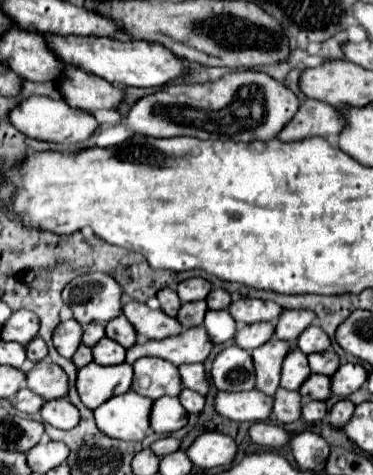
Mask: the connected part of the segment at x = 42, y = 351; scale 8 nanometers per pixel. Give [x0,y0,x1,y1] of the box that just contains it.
[26,337,48,363]

